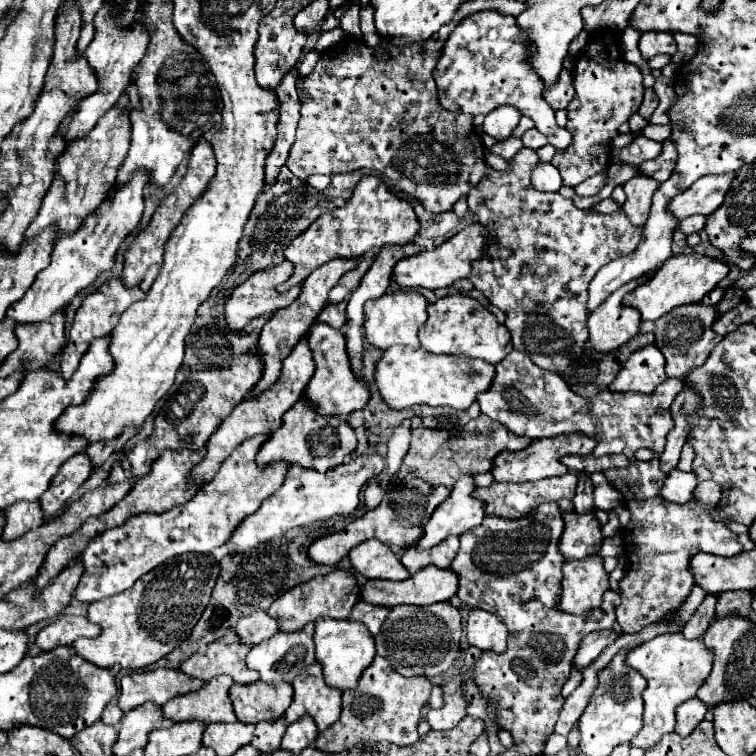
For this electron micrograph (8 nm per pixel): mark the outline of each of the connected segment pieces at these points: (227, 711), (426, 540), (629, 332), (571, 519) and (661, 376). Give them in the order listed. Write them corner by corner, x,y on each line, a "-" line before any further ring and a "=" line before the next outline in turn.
218,675
204,683
200,691
192,691
188,695
176,697
162,707
166,719
180,723
180,721
202,721
204,725
210,723
234,723
236,715
232,711
232,703
228,699
228,689
232,687
232,679
=
460,477
450,497
440,507
436,507
430,521
424,525
424,535
420,537
420,541
412,547
424,551
442,543
448,537
458,537
464,531
478,527
484,519
484,503
474,499
472,491
474,479
=
650,275
636,279
618,291
614,291
590,317
588,317
588,331
590,337
586,341
586,349
592,353
608,355
608,351
616,351
632,339
640,329
640,313
636,309
622,307
622,297
644,283
=
562,513
564,533
560,537
558,549
566,561
580,561
598,553
602,545
600,523
592,513
=
648,345
640,351
634,351
628,357
622,371
608,389
620,393
636,391
636,393
652,395
664,379
666,379
664,355
654,345

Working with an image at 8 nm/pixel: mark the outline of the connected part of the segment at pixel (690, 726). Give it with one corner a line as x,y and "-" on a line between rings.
690,699
686,703
682,703
676,711
676,733
680,737
688,737
696,725
704,719
706,713
706,705
698,699

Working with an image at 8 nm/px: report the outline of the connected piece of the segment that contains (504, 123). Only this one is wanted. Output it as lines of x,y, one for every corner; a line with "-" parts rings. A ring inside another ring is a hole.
496,107
496,111
490,111
484,119
484,133
492,135
498,141
504,141
516,129
520,117
520,111
514,107

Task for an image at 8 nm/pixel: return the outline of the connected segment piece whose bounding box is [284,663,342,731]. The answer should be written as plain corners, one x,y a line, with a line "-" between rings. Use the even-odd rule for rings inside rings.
312,663
310,667
306,667
292,681
292,687
294,687
294,701
284,713
284,719
288,723
304,715
310,715
318,731
324,731
340,717
342,693
324,683
320,663

